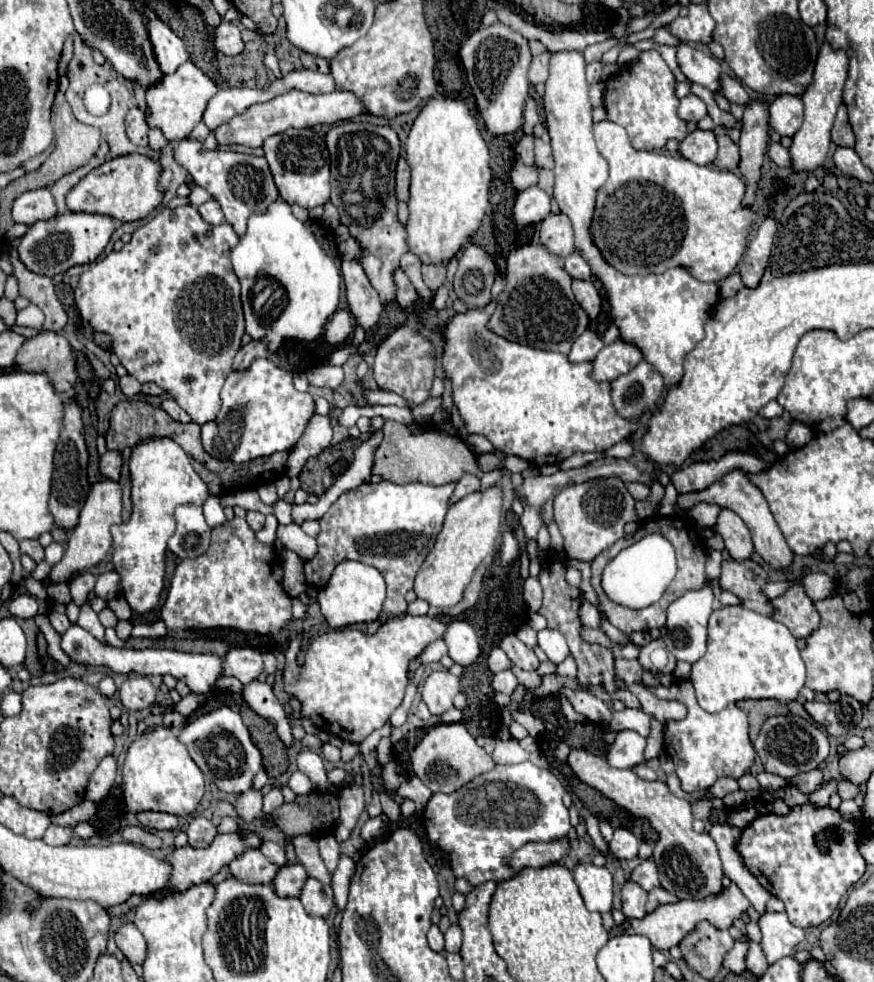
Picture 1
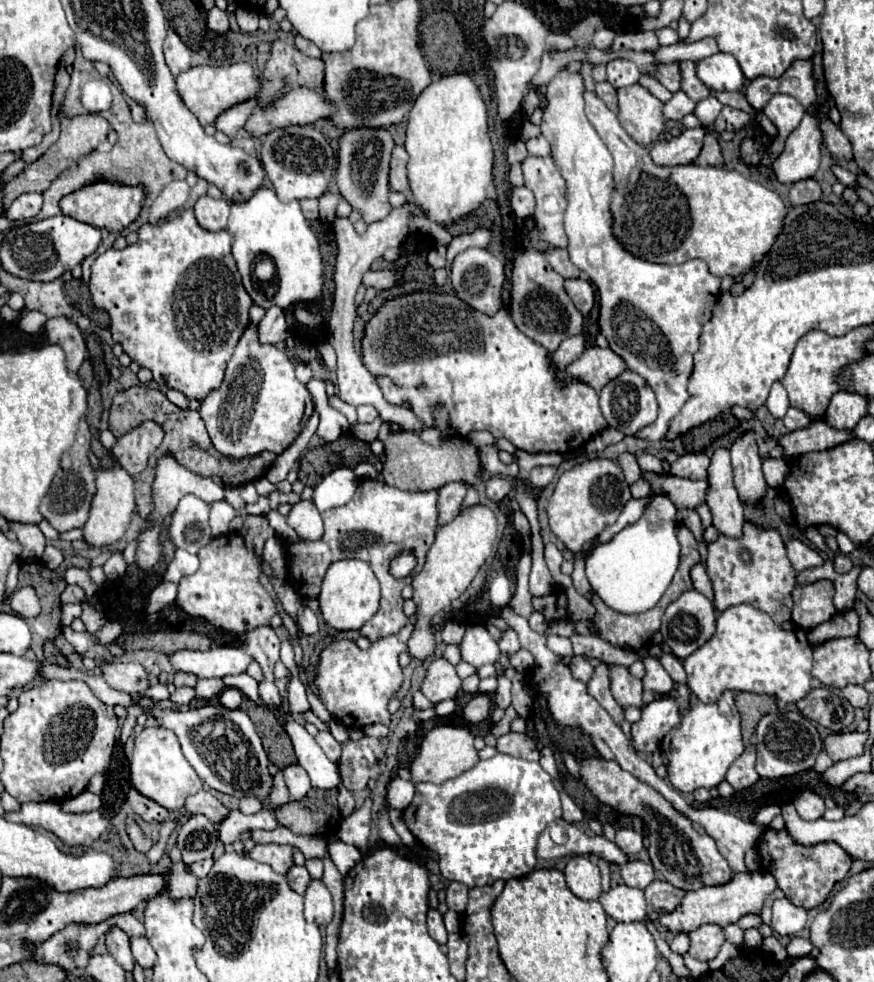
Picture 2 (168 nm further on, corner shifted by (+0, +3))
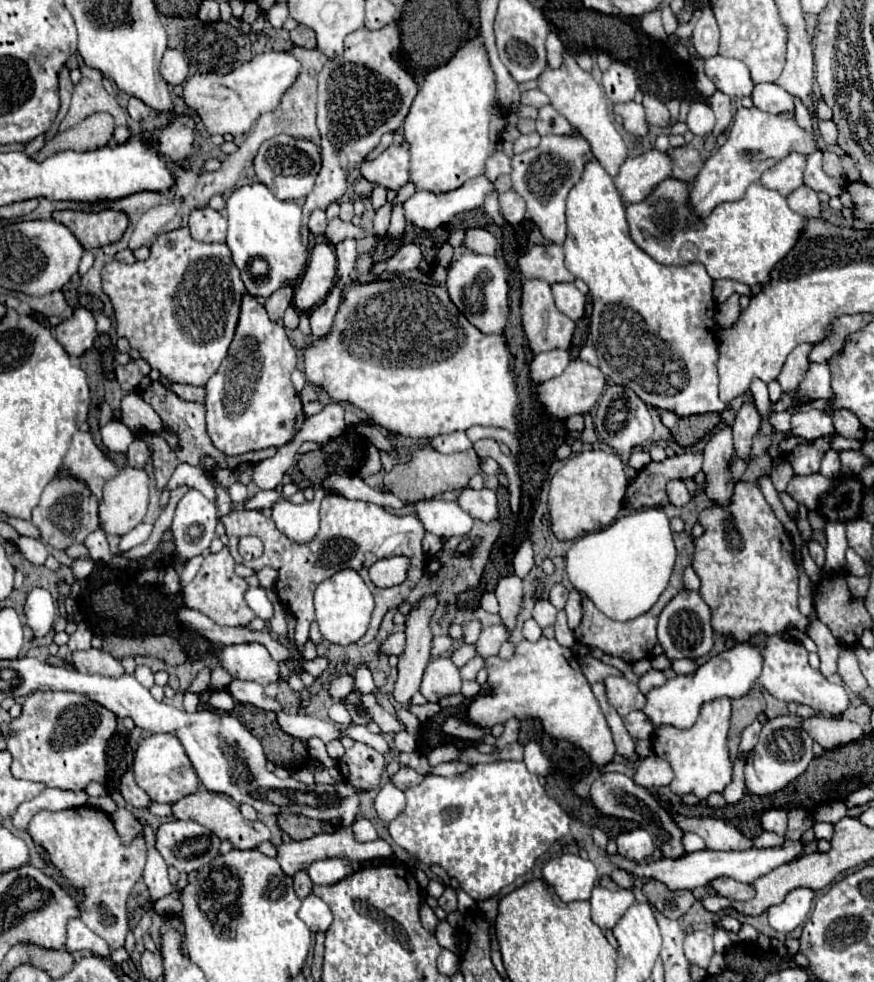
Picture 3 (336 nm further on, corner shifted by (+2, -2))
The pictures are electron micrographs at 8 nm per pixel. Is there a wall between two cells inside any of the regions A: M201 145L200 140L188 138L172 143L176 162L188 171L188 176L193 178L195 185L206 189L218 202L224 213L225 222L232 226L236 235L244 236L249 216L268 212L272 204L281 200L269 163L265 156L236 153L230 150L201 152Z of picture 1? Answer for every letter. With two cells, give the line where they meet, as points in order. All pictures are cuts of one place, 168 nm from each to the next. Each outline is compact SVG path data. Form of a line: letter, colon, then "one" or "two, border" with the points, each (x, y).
A: one

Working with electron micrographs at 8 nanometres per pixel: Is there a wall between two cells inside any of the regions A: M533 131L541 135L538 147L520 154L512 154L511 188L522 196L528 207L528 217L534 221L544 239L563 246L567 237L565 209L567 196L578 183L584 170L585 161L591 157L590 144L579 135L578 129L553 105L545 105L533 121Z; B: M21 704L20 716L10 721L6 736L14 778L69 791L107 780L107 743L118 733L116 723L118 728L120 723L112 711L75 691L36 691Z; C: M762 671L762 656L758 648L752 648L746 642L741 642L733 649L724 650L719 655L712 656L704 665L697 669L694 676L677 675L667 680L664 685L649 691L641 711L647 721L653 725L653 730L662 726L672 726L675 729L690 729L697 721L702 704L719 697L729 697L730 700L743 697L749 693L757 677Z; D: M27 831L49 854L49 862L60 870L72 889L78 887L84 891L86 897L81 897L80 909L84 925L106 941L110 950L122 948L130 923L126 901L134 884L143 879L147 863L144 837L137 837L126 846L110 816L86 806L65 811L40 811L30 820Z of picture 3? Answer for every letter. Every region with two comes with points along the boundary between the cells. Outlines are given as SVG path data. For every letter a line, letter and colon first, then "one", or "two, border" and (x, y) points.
A: two, border (578, 135), (554, 135), (549, 133), (541, 137)
B: one
C: one
D: one

